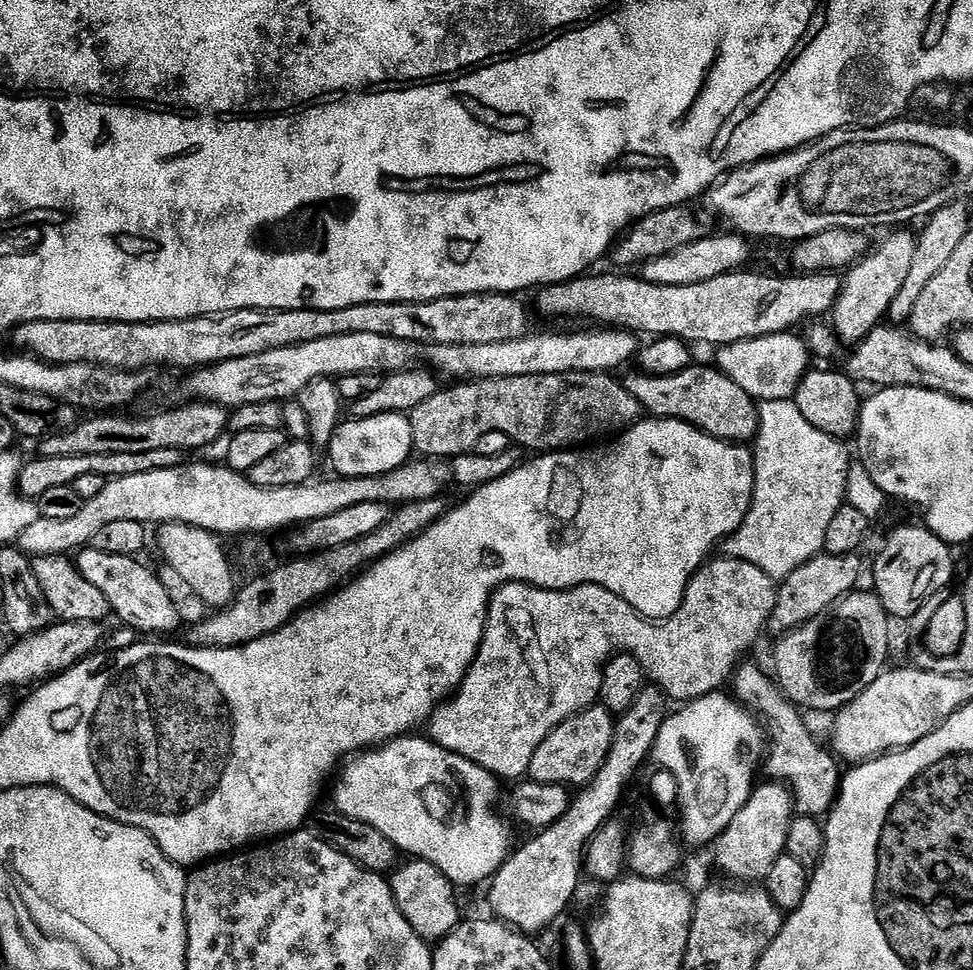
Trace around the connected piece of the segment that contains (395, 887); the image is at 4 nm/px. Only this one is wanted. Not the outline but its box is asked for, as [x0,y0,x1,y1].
[390,858,462,942]

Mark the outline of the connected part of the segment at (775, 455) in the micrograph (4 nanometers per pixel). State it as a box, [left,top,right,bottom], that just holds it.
[722,399,850,582]

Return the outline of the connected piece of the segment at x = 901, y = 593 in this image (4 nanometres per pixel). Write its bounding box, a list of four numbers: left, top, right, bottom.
[870,524,953,621]

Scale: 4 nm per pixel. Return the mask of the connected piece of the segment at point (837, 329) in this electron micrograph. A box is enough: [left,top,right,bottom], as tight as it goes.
[830,230,917,346]

